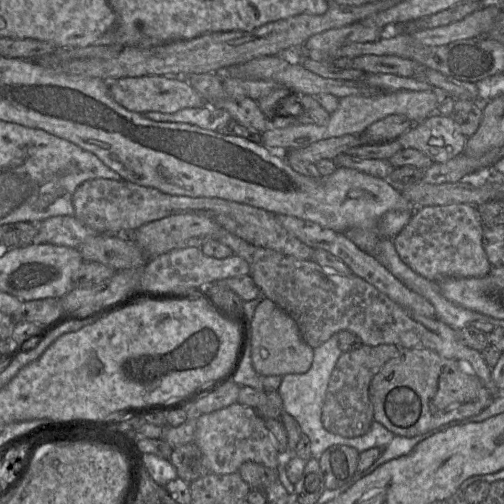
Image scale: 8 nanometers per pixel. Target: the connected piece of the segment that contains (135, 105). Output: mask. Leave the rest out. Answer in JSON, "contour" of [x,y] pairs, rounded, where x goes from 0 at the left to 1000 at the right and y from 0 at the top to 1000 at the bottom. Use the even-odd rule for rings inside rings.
{"contour":[[[294,149],[250,153],[216,161],[216,183],[222,194],[252,218],[288,224],[313,220],[343,224],[367,214],[389,214],[407,208],[407,196],[361,153]]]}

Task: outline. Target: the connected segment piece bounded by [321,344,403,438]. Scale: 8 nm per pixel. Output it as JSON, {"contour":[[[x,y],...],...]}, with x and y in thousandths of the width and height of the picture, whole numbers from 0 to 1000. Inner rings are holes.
{"contour":[[[780,683],[716,685],[710,692],[677,702],[657,742],[639,808],[639,841],[651,857],[704,869],[732,855],[742,835],[732,790],[734,760],[762,722],[786,708],[796,692]]]}

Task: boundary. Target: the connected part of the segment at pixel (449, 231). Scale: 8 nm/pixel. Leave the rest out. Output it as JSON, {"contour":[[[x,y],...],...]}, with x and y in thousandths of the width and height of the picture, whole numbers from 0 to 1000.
{"contour":[[[901,403],[825,413],[815,437],[782,472],[782,490],[796,516],[833,548],[871,558],[885,550],[958,550],[972,544],[972,524],[956,484],[958,444],[946,411]]]}

